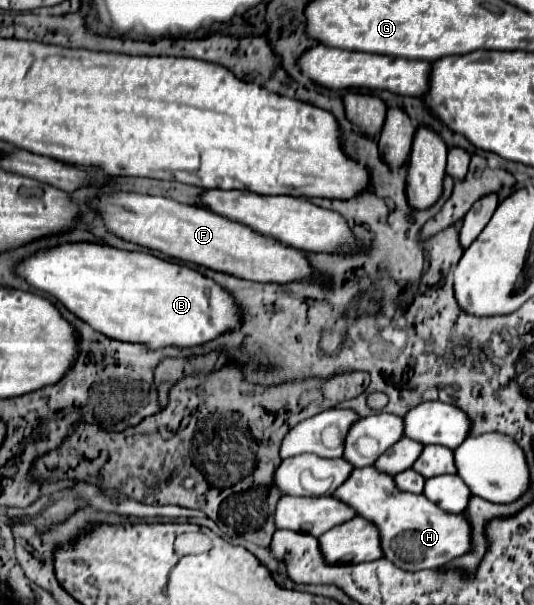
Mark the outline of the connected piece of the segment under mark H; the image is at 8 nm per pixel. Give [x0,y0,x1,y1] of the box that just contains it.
[331,466,471,572]

